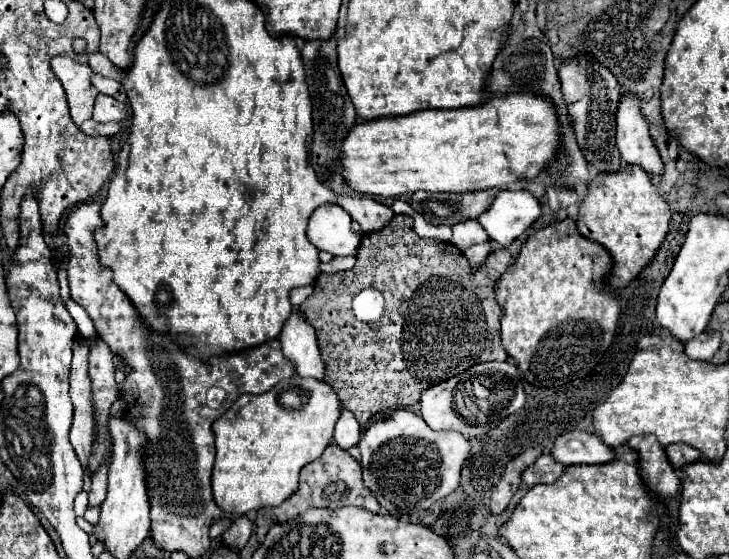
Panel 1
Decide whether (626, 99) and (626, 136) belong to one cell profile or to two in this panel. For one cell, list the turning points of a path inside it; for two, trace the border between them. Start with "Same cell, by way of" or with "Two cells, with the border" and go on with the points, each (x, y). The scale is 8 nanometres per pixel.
Same cell, by way of (628, 118)

